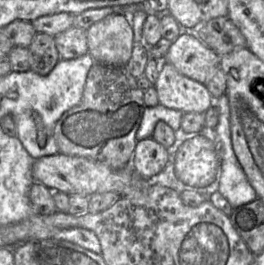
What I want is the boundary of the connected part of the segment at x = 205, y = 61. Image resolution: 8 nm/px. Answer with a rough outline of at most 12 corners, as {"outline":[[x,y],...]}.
{"outline":[[188,34],[163,61],[202,84],[220,69],[220,56]]}

